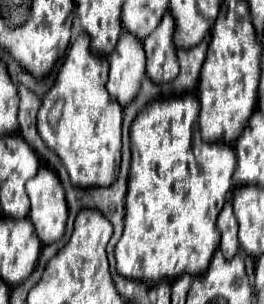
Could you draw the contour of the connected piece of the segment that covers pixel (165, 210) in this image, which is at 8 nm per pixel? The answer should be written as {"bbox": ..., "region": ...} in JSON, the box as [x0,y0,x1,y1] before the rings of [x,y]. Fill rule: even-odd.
{"bbox":[116,94,236,282],"region":[[[182,94],[146,104],[132,122],[132,162],[128,176],[124,234],[116,244],[116,268],[126,278],[158,282],[162,278],[174,280],[182,272],[198,276],[206,272],[206,266],[218,248],[220,232],[216,226],[216,216],[226,202],[226,194],[234,188],[232,176],[236,170],[236,158],[228,144],[208,144],[200,138],[198,112],[198,98],[194,94]]]}

